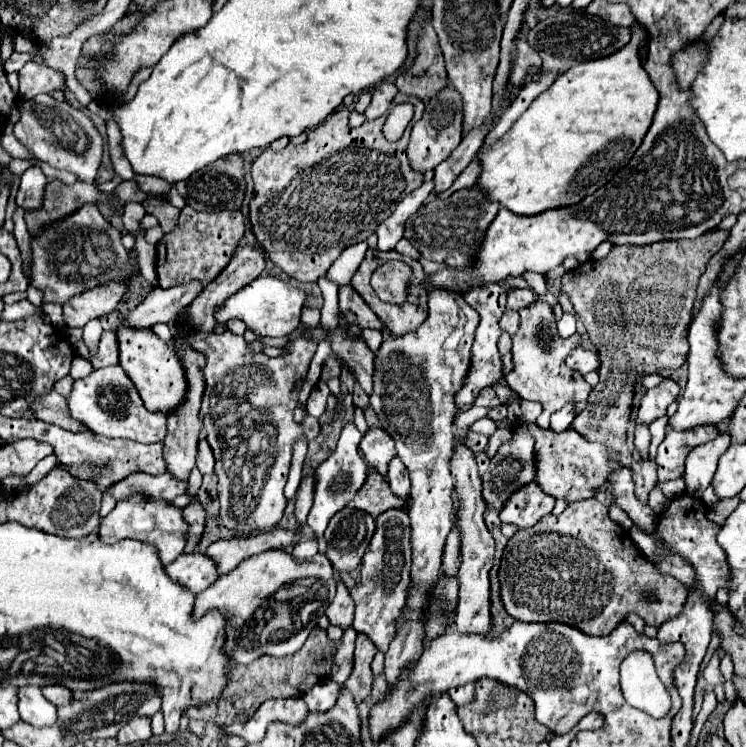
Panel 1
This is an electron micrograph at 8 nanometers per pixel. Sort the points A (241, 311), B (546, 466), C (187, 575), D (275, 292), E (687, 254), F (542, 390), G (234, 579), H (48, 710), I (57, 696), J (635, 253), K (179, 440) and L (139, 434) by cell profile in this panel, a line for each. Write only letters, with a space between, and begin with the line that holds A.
A D
B
C
E J
F
G
H
I
K
L

